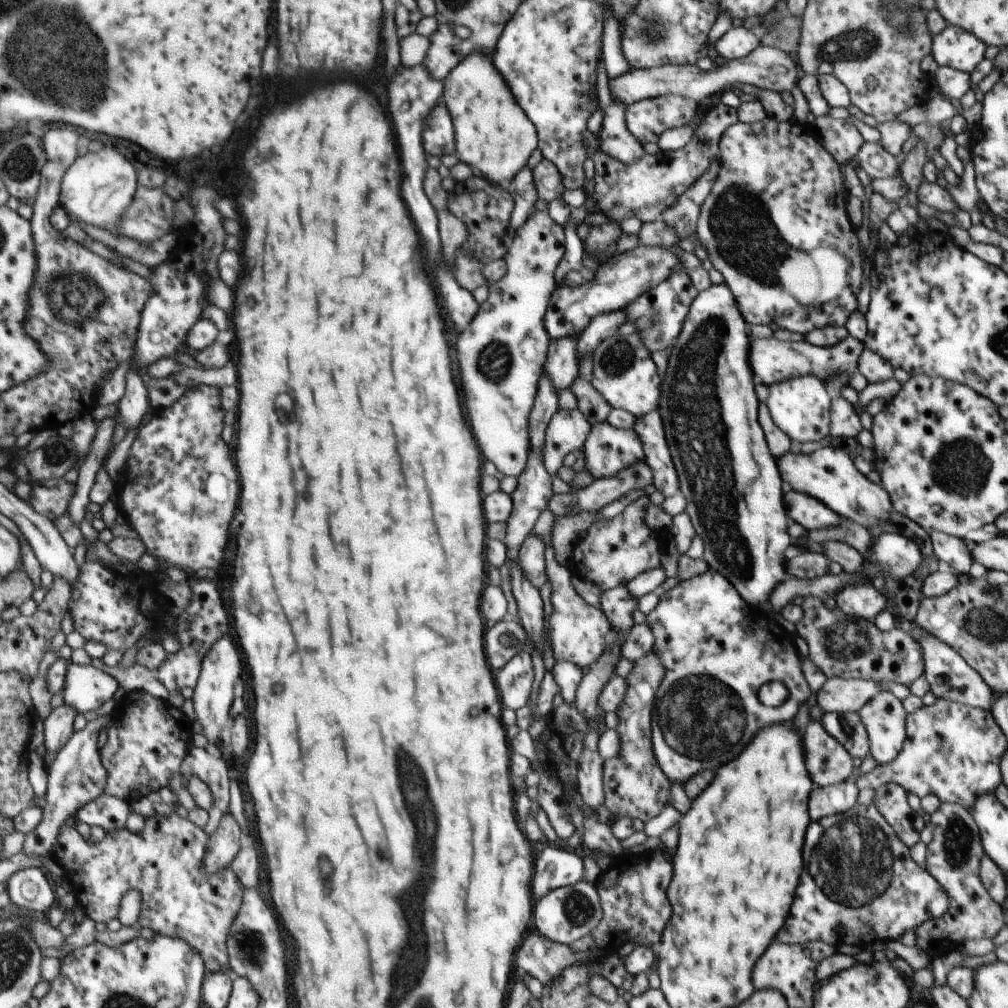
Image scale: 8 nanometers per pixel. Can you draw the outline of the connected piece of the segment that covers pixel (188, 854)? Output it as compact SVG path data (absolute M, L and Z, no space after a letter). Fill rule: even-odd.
M173 813L170 817L148 820L139 834L133 834L127 828L106 832L105 838L95 844L89 844L77 832L77 828L63 825L52 857L57 858L57 863L63 866L62 881L67 893L95 922L107 923L118 918L125 893L131 889L140 890L143 893L143 908L139 920L141 928L150 928L156 934L186 940L204 956L207 973L230 972L229 931L244 903L246 886L232 868L216 875L208 875L204 871L209 843L210 836L204 828L189 818L181 818L179 814Z

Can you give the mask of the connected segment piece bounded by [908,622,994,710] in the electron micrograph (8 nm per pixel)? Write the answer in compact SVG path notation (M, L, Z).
M911 622L909 634L919 645L923 657L923 678L930 686L930 691L937 699L948 700L965 706L977 707L988 710L994 699L994 693L986 685L986 682L977 674L948 644L941 639L929 634L915 622Z

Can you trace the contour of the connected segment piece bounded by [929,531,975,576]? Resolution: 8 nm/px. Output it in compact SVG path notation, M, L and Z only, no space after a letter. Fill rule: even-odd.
M930 531L929 535L933 554L938 560L947 562L951 568L963 576L974 568L975 565L968 551L968 543L965 540L939 531Z

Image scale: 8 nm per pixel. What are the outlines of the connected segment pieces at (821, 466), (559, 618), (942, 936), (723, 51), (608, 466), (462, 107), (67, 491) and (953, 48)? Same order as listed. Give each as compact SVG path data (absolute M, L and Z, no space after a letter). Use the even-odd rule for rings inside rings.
M822 447L810 454L790 452L777 457L781 476L788 488L805 493L823 502L834 513L846 519L862 524L864 527L876 527L884 523L891 515L892 503L882 486L870 482L852 465L852 456L831 447Z
M545 508L539 516L537 516L537 524L535 526L535 534L544 544L544 563L545 574L551 585L550 603L551 612L546 620L546 628L548 629L548 639L555 661L565 661L581 668L591 668L597 658L605 652L608 644L612 642L614 632L608 617L603 616L604 611L593 606L589 606L587 602L583 602L575 590L571 588L569 577L571 570L568 566L557 564L552 549L551 529L553 528L554 516Z
M940 803L929 814L927 824L932 832L931 842L926 844L924 868L948 893L949 906L939 919L931 919L914 928L915 944L934 958L942 952L955 950L969 939L991 940L1005 926L1000 905L991 900L978 877L981 850L980 833L970 810L955 803Z
M742 26L731 27L714 42L716 52L727 61L744 57L759 45L760 41Z
M606 420L593 424L591 434L584 443L584 470L593 480L612 477L628 466L644 460L643 442L633 429L615 428Z
M475 51L473 56L460 62L444 80L443 100L457 124L455 156L495 186L508 186L540 147L540 139L536 124L517 104L493 60L487 54Z
M62 479L53 488L31 486L30 503L36 511L54 519L61 514L66 514L70 507L71 499L76 491L76 483L67 482Z
M953 25L932 36L932 57L938 65L970 73L983 58L985 44L973 33Z

